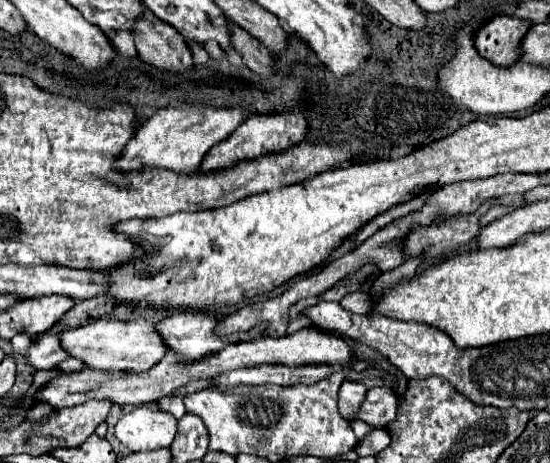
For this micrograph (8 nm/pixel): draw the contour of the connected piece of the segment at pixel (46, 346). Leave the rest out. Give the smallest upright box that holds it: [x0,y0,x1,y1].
[26,333,70,369]

